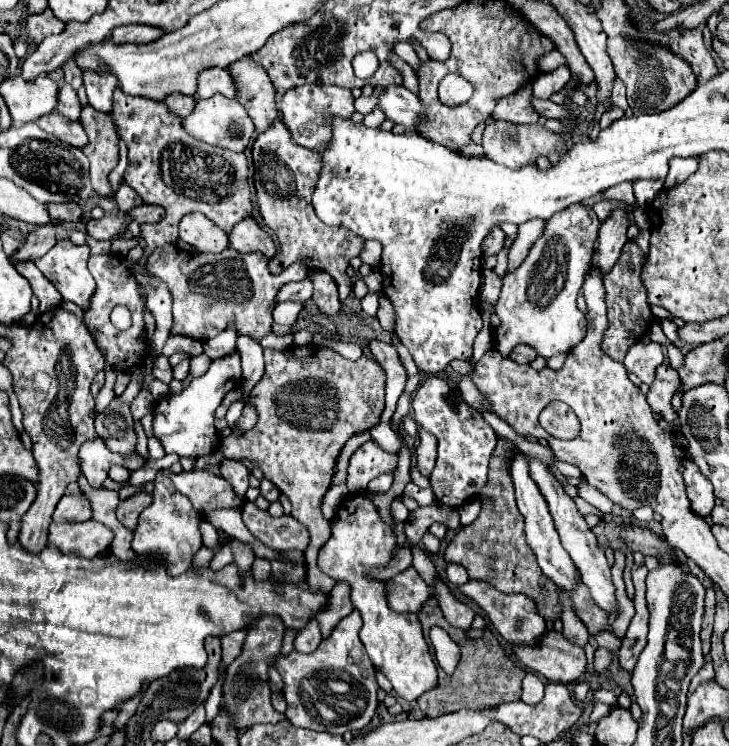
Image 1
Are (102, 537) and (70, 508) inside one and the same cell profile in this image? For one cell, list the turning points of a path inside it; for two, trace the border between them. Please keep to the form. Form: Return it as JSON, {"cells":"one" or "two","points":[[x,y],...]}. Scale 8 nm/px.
{"cells":"two","points":[[53,522],[68,524],[89,521],[93,518]]}

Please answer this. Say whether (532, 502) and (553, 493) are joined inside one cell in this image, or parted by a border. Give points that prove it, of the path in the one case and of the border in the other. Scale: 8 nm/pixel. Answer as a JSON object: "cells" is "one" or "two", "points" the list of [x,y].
{"cells":"two","points":[[527,462],[527,470],[529,470],[530,477],[534,480],[535,486],[538,486],[543,498],[546,499],[558,535]]}

